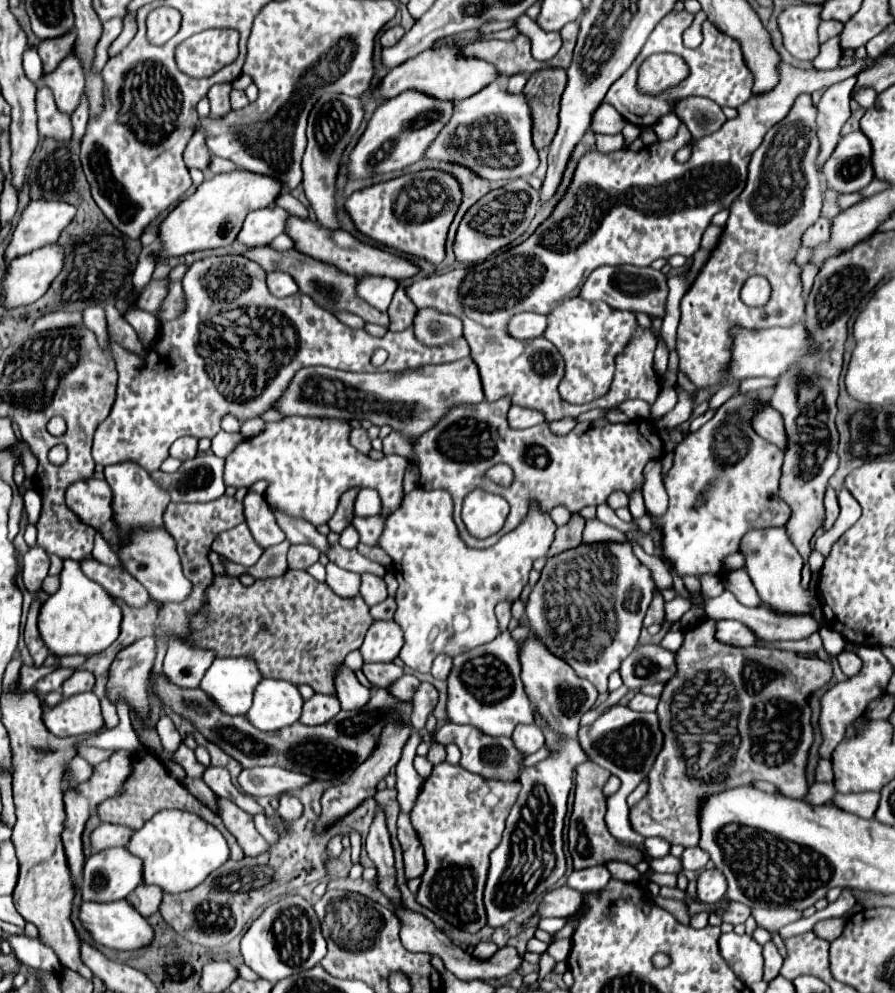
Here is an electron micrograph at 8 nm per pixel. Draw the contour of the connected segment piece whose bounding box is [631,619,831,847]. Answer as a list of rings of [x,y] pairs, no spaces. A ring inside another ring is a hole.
[[[703,619],[685,631],[685,641],[675,653],[677,677],[665,685],[657,705],[663,731],[663,749],[649,771],[649,793],[633,807],[631,825],[643,837],[665,837],[673,845],[695,847],[701,839],[699,813],[701,805],[725,789],[753,785],[755,781],[773,783],[783,795],[803,799],[807,793],[805,765],[807,751],[813,743],[811,707],[807,697],[813,689],[831,679],[831,665],[817,657],[801,657],[797,653],[767,647],[731,647],[713,639],[715,621]],[[693,717],[709,717],[709,733],[699,727]]]

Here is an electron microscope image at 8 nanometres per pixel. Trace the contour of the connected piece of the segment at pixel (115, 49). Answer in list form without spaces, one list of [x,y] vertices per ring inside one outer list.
[[[129,12],[123,19],[123,28],[119,36],[111,43],[109,55],[117,55],[127,47],[137,32],[136,12]]]

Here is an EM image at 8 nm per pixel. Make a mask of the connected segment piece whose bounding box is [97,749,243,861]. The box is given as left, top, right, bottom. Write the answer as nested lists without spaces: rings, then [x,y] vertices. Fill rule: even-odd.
[[[141,749],[139,755],[133,757],[133,761],[131,761],[131,773],[129,773],[129,777],[125,779],[125,783],[123,783],[119,795],[117,795],[117,797],[109,797],[109,799],[105,799],[103,803],[99,803],[99,805],[97,805],[97,815],[99,815],[99,819],[101,819],[103,823],[115,823],[115,825],[123,825],[123,827],[129,827],[129,829],[137,831],[139,827],[143,827],[143,823],[145,823],[151,815],[155,815],[155,813],[161,811],[161,809],[183,809],[183,811],[189,811],[189,813],[199,815],[201,819],[205,819],[207,823],[211,823],[215,829],[219,829],[219,831],[223,833],[223,837],[227,839],[229,849],[231,849],[229,859],[231,859],[231,861],[243,859],[241,847],[237,845],[235,837],[223,827],[221,817],[219,817],[215,811],[211,811],[207,805],[203,805],[197,797],[193,797],[181,781],[177,781],[175,777],[171,777],[169,771],[167,771],[167,767],[163,765],[163,761],[161,761],[161,759],[157,757],[157,753],[151,751],[151,749]]]

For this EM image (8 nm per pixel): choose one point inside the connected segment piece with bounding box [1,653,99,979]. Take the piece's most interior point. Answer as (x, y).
(43, 895)

